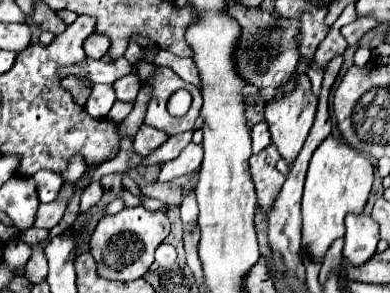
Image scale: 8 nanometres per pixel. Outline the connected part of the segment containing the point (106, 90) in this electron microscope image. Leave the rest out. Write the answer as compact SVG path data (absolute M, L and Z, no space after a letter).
M95 85L93 93L85 105L85 111L93 117L93 119L105 119L109 109L115 103L115 93L113 93L113 85Z

